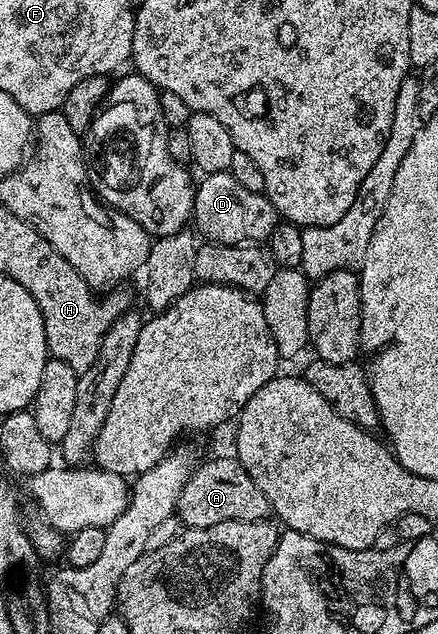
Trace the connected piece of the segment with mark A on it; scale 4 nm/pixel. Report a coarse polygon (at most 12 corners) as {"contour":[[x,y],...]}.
{"contour":[[233,455],[197,465],[178,499],[186,528],[265,520],[264,490]]}

